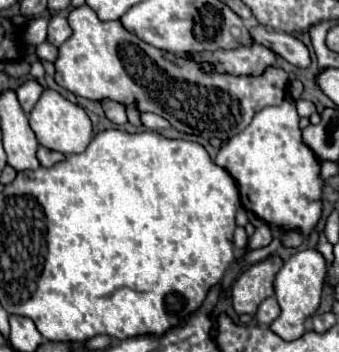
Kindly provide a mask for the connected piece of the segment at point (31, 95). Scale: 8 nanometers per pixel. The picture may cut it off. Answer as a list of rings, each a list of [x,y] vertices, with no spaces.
[[[35,79],[25,81],[25,83],[17,89],[17,97],[19,97],[19,103],[21,103],[21,107],[23,107],[25,113],[29,113],[29,111],[33,109],[33,105],[37,103],[41,91],[43,91],[43,87],[41,87]]]

